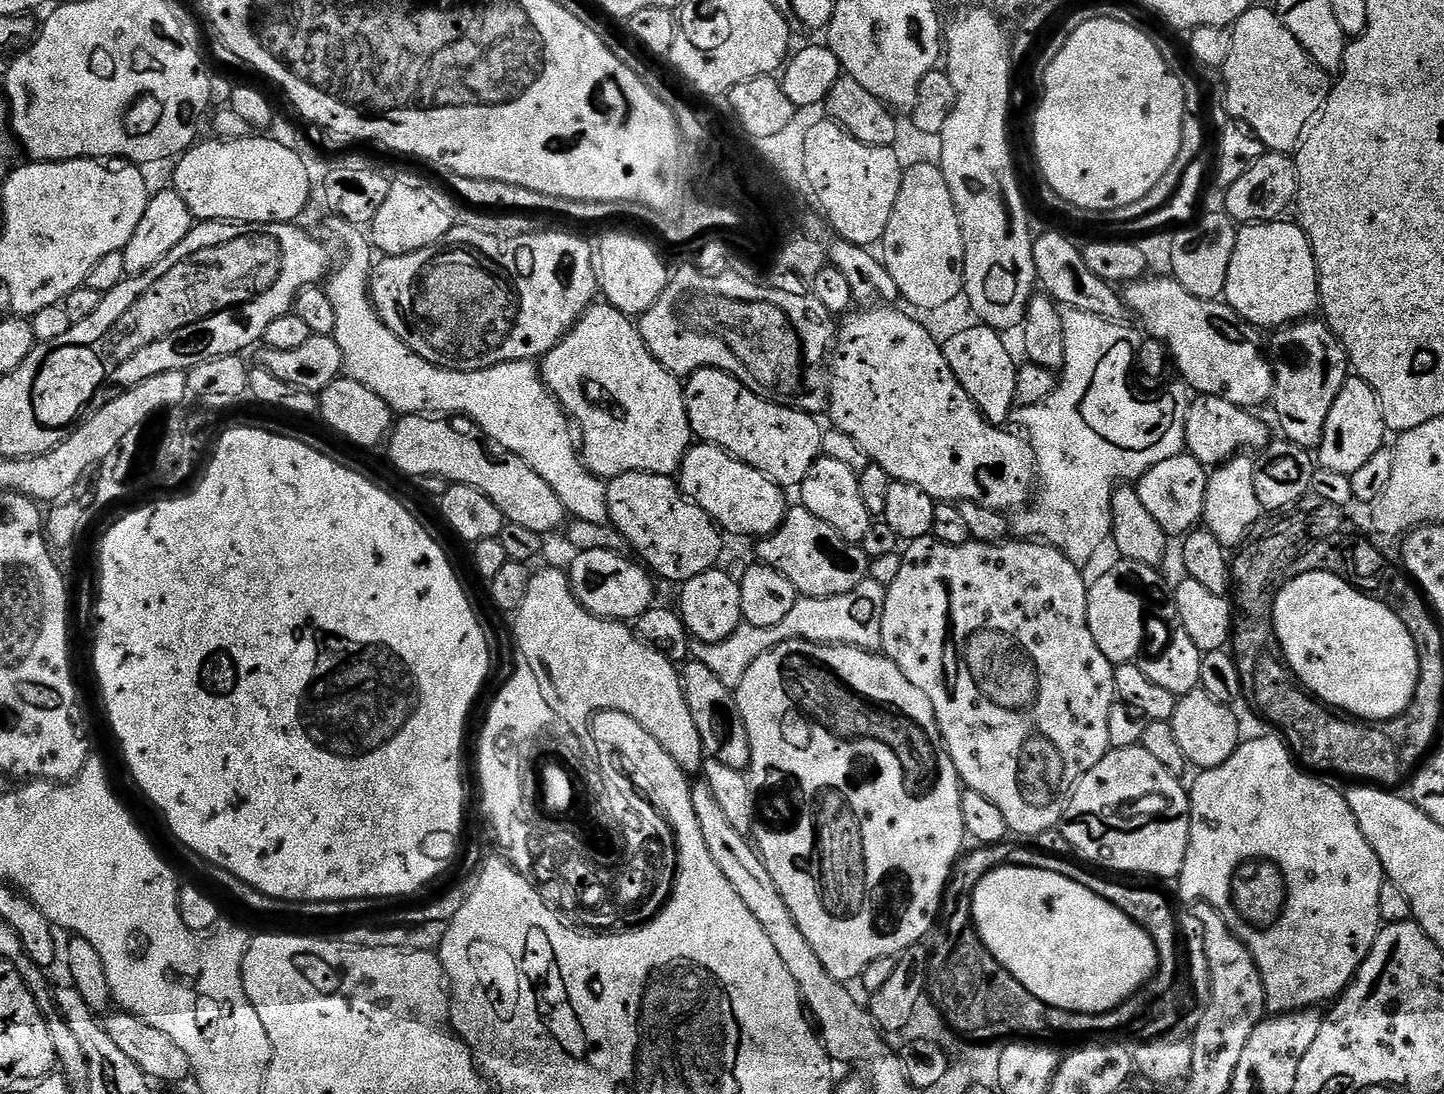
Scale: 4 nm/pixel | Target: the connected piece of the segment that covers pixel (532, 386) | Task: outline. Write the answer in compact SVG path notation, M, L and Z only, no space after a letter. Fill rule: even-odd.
M329 215L327 219L328 221L321 226L319 235L325 241L333 240L336 244L344 244L344 257L341 258L337 268L335 265L334 271L326 280L326 291L330 302L334 305L332 335L338 342L338 350L342 350L343 375L354 382L362 382L366 390L374 390L374 394L378 394L378 398L382 398L382 402L386 402L386 406L400 416L418 416L424 413L448 414L444 412L465 416L468 422L479 428L489 440L498 442L506 450L518 454L518 458L522 458L526 466L530 466L534 474L538 474L538 478L542 478L542 482L546 482L550 490L558 494L558 502L562 502L565 513L569 517L577 516L580 519L574 521L572 525L571 523L567 525L568 544L572 550L576 552L610 550L621 554L627 553L629 546L624 535L608 525L607 483L584 465L581 449L577 441L576 444L572 441L573 429L570 427L569 417L548 391L539 367L530 360L515 360L473 372L459 372L440 368L437 364L423 360L417 352L410 350L406 342L402 342L402 338L398 338L398 334L394 334L394 330L384 325L372 304L370 285L374 267L374 249L369 233L361 225L341 216Z

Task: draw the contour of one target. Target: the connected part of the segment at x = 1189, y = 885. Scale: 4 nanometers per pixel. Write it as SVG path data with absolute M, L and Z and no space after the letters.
M1271 735L1260 736L1257 740L1245 739L1240 747L1234 750L1234 754L1230 754L1230 758L1222 762L1222 766L1203 769L1197 775L1200 777L1190 784L1192 801L1190 838L1178 883L1182 899L1188 900L1187 902L1208 904L1214 910L1218 910L1218 914L1222 914L1226 926L1230 926L1232 933L1248 947L1258 966L1264 983L1264 1003L1267 1011L1272 1014L1283 1014L1298 1012L1301 1008L1316 1008L1324 1003L1327 1005L1335 1001L1351 984L1364 959L1372 953L1376 935L1382 927L1378 914L1378 890L1382 890L1386 877L1383 866L1378 862L1378 854L1370 850L1370 842L1366 842L1362 830L1358 830L1358 822L1350 810L1347 795L1328 784L1323 784L1320 780L1315 780L1312 777L1315 775L1301 770L1287 743L1279 735Z

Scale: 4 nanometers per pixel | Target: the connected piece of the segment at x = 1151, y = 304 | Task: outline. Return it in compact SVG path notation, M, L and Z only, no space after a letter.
M1146 276L1125 285L1122 292L1125 307L1140 317L1145 333L1162 343L1168 349L1169 355L1174 356L1176 366L1183 377L1185 385L1199 395L1220 397L1238 405L1239 408L1249 410L1265 404L1271 399L1273 390L1273 372L1269 357L1264 351L1264 342L1261 342L1259 331L1248 324L1227 303L1195 298L1175 277L1151 278Z

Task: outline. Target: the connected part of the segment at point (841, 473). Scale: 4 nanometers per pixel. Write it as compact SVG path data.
M821 455L814 466L810 466L806 478L798 486L798 493L800 492L799 503L810 510L814 518L822 518L822 522L826 522L826 526L833 528L846 542L863 545L874 517L870 510L866 510L866 502L862 502L862 490L858 490L859 481L859 475L854 470L834 462L834 458Z

